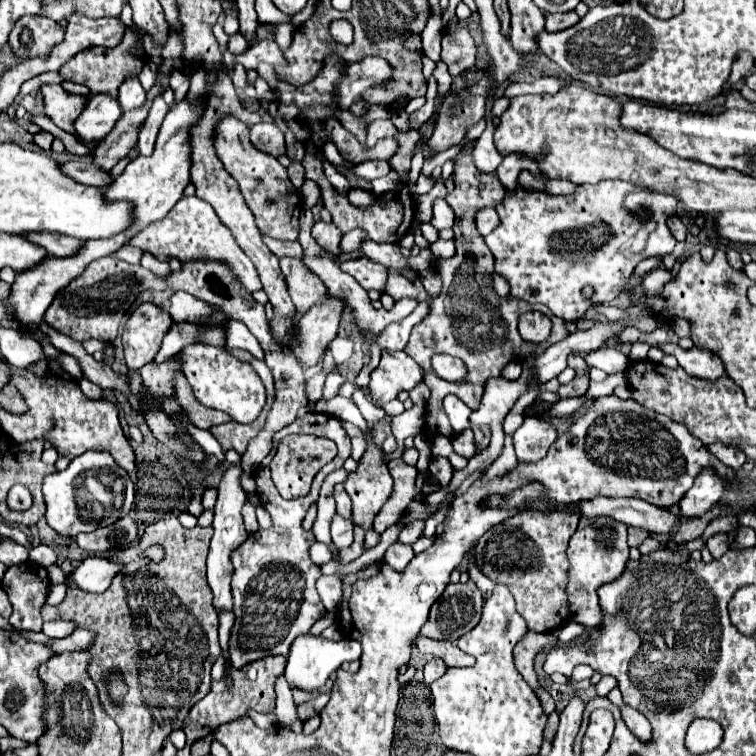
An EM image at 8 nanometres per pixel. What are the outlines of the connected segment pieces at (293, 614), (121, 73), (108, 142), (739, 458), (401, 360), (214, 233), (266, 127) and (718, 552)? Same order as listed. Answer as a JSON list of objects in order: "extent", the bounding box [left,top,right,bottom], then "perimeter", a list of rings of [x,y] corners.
[{"extent":[230,414,350,668],"perimeter":[[[306,414],[304,418],[296,418],[290,426],[282,428],[274,434],[274,446],[288,434],[314,434],[322,438],[330,438],[336,442],[338,453],[336,458],[326,464],[314,478],[312,490],[298,500],[284,500],[272,478],[270,478],[270,460],[274,452],[270,452],[258,466],[254,480],[256,480],[256,494],[262,502],[262,506],[272,516],[272,528],[270,530],[258,530],[248,536],[248,540],[230,554],[234,574],[232,574],[232,602],[234,602],[234,614],[236,622],[230,630],[230,664],[234,668],[242,668],[248,662],[262,660],[266,656],[286,656],[290,650],[290,644],[298,634],[310,632],[316,620],[320,620],[326,614],[326,608],[320,602],[320,596],[316,592],[316,580],[322,576],[320,566],[310,560],[308,548],[316,542],[312,532],[306,532],[302,528],[302,520],[306,516],[306,510],[312,502],[318,500],[318,492],[322,486],[322,480],[326,474],[342,468],[344,460],[350,456],[350,438],[346,430],[340,426],[340,420],[328,414]]]},{"extent":[60,30,144,96],"perimeter":[[[128,30],[122,44],[114,46],[114,48],[90,48],[90,50],[84,50],[82,54],[76,54],[70,62],[66,62],[60,70],[60,74],[66,78],[66,80],[72,80],[72,82],[80,82],[80,84],[86,84],[92,94],[100,94],[100,92],[110,92],[112,96],[118,96],[118,88],[120,84],[124,82],[124,78],[128,74],[138,74],[144,66],[144,60],[142,58],[136,58],[130,54],[130,46],[134,44],[134,34]]]},{"extent":[94,78,168,170],"perimeter":[[[158,78],[156,84],[150,88],[150,92],[146,94],[146,102],[142,104],[142,108],[130,110],[130,114],[124,114],[118,120],[118,126],[112,128],[112,132],[100,142],[100,146],[94,152],[94,162],[98,166],[102,166],[104,170],[110,170],[120,158],[128,156],[128,152],[136,148],[138,132],[146,122],[146,116],[148,116],[148,110],[150,110],[150,102],[154,102],[154,98],[158,94],[162,94],[164,90],[168,90],[168,84],[164,86],[162,80]]]},{"extent":[706,442,746,470],"perimeter":[[[716,442],[714,446],[706,446],[708,452],[712,452],[722,464],[738,470],[744,462],[746,462],[746,456],[742,454],[742,450],[738,450],[736,446],[726,446],[722,442]]]},{"extent":[370,350,424,402],"perimeter":[[[384,350],[378,368],[370,374],[374,402],[390,402],[404,388],[414,388],[424,380],[422,368],[406,354]]]},{"extent":[130,196,262,292],"perimeter":[[[182,196],[180,202],[162,220],[152,222],[144,230],[140,230],[140,234],[134,234],[130,238],[130,244],[144,252],[154,254],[162,262],[166,262],[170,256],[176,256],[180,262],[188,262],[188,260],[200,258],[200,256],[206,256],[210,260],[228,260],[228,264],[234,268],[234,274],[240,278],[242,286],[248,292],[262,290],[262,282],[258,278],[258,272],[256,272],[252,260],[234,242],[230,230],[220,222],[214,208],[196,196],[188,196],[188,198]]]},{"extent":[250,122,286,156],"perimeter":[[[260,122],[252,126],[250,132],[250,140],[252,144],[272,156],[282,156],[286,154],[286,144],[284,144],[284,134],[280,132],[280,128],[272,122]]]},{"extent":[706,534,726,558],"perimeter":[[[714,534],[714,536],[710,536],[706,544],[708,544],[710,554],[712,554],[714,558],[720,558],[720,556],[726,552],[726,540],[722,538],[722,534]]]}]

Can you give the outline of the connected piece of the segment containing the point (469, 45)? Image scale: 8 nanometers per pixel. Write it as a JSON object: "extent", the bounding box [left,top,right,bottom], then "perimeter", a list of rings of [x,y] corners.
{"extent":[442,26,476,76],"perimeter":[[[446,26],[442,34],[442,62],[448,66],[450,76],[460,76],[476,62],[476,44],[470,32],[462,26]]]}

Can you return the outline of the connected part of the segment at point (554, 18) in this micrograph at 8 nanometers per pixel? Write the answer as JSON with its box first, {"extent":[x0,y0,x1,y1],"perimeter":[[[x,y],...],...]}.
{"extent":[544,12,580,32],"perimeter":[[[564,12],[564,14],[544,14],[546,18],[546,30],[548,32],[560,32],[570,26],[574,26],[580,18],[576,12]]]}

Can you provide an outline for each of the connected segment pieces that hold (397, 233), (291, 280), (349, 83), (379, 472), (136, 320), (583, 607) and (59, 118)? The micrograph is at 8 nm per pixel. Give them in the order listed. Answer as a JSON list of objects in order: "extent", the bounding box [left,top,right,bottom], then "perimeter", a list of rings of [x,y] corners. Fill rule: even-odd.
[{"extent":[302,150,414,242],"perimeter":[[[306,150],[304,154],[304,160],[302,160],[302,166],[304,166],[304,174],[308,180],[316,182],[320,186],[320,192],[322,192],[322,200],[324,200],[324,206],[326,210],[332,214],[332,220],[334,224],[340,228],[340,230],[354,230],[354,228],[362,228],[368,232],[368,236],[374,240],[374,242],[396,242],[400,240],[412,226],[414,222],[414,202],[412,202],[412,194],[408,190],[408,186],[398,186],[396,190],[388,192],[388,194],[380,194],[372,200],[372,204],[368,208],[356,208],[346,194],[338,194],[334,190],[334,186],[328,182],[328,178],[324,176],[324,168],[322,168],[322,156]]]},{"extent":[280,258,326,314],"perimeter":[[[300,258],[280,260],[280,268],[286,276],[288,292],[300,314],[304,314],[310,306],[320,304],[322,298],[326,298],[324,282],[312,270],[306,270],[306,264]]]},{"extent":[338,58,392,110],"perimeter":[[[364,58],[354,64],[346,64],[346,78],[338,82],[338,108],[348,110],[352,102],[362,100],[360,94],[374,84],[382,84],[390,78],[392,68],[382,58]]]},{"extent":[344,432,392,530],"perimeter":[[[364,432],[364,440],[366,440],[366,452],[362,454],[362,458],[358,460],[358,468],[354,472],[348,474],[348,478],[344,480],[344,488],[348,492],[348,496],[352,498],[354,510],[352,510],[352,522],[356,526],[362,526],[364,530],[372,528],[372,520],[378,514],[378,510],[382,508],[382,504],[390,498],[392,494],[392,476],[388,472],[387,463],[384,461],[384,454],[376,442],[372,432]]]},{"extent":[122,304,170,370],"perimeter":[[[142,304],[134,310],[122,334],[124,360],[128,370],[138,370],[154,360],[162,338],[170,330],[170,324],[170,314],[160,312],[160,308],[154,304]]]},{"extent":[566,518,628,628],"perimeter":[[[608,518],[580,520],[578,530],[570,538],[566,554],[568,554],[568,562],[570,562],[566,594],[568,594],[568,602],[570,602],[572,620],[582,626],[596,628],[602,622],[602,610],[598,604],[596,590],[598,590],[598,586],[616,580],[624,572],[626,562],[628,562],[626,526],[622,526],[622,522],[614,522]]]},{"extent":[42,84,88,134],"perimeter":[[[44,84],[42,88],[44,96],[44,114],[64,132],[74,134],[74,120],[78,114],[82,114],[88,98],[70,94],[58,84]]]}]

